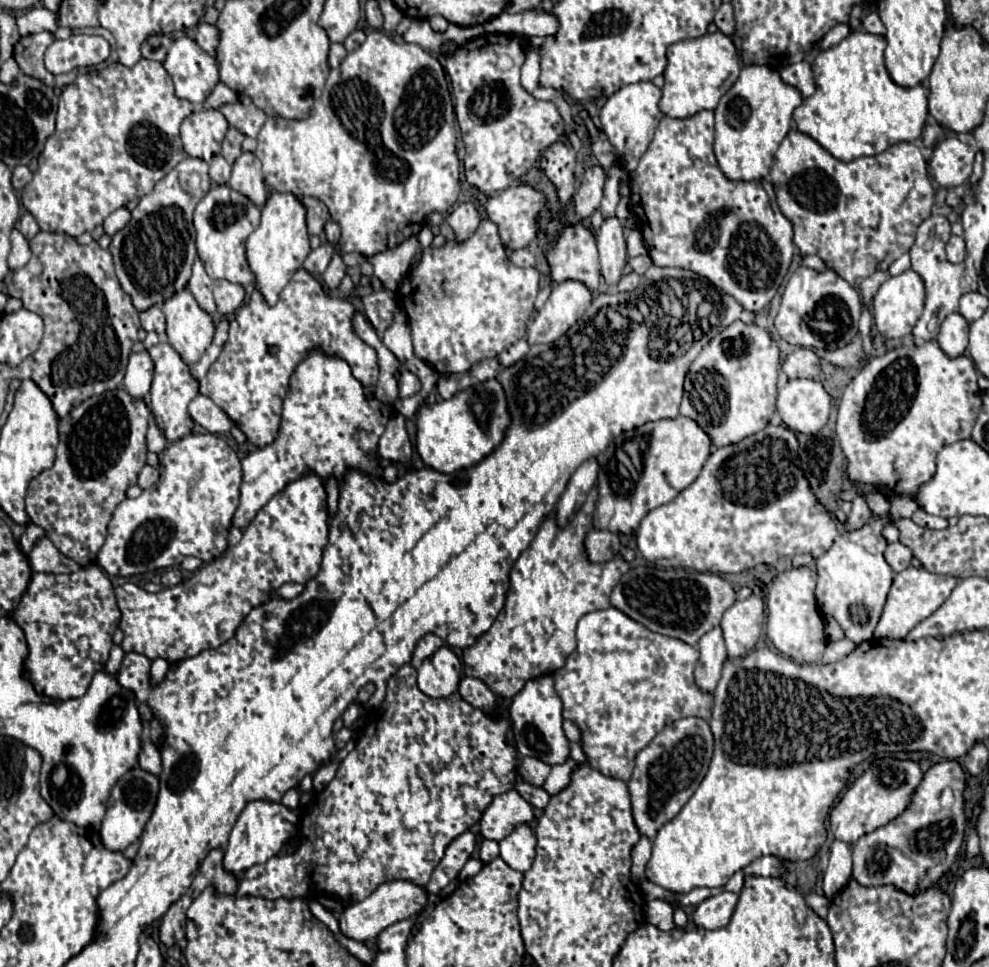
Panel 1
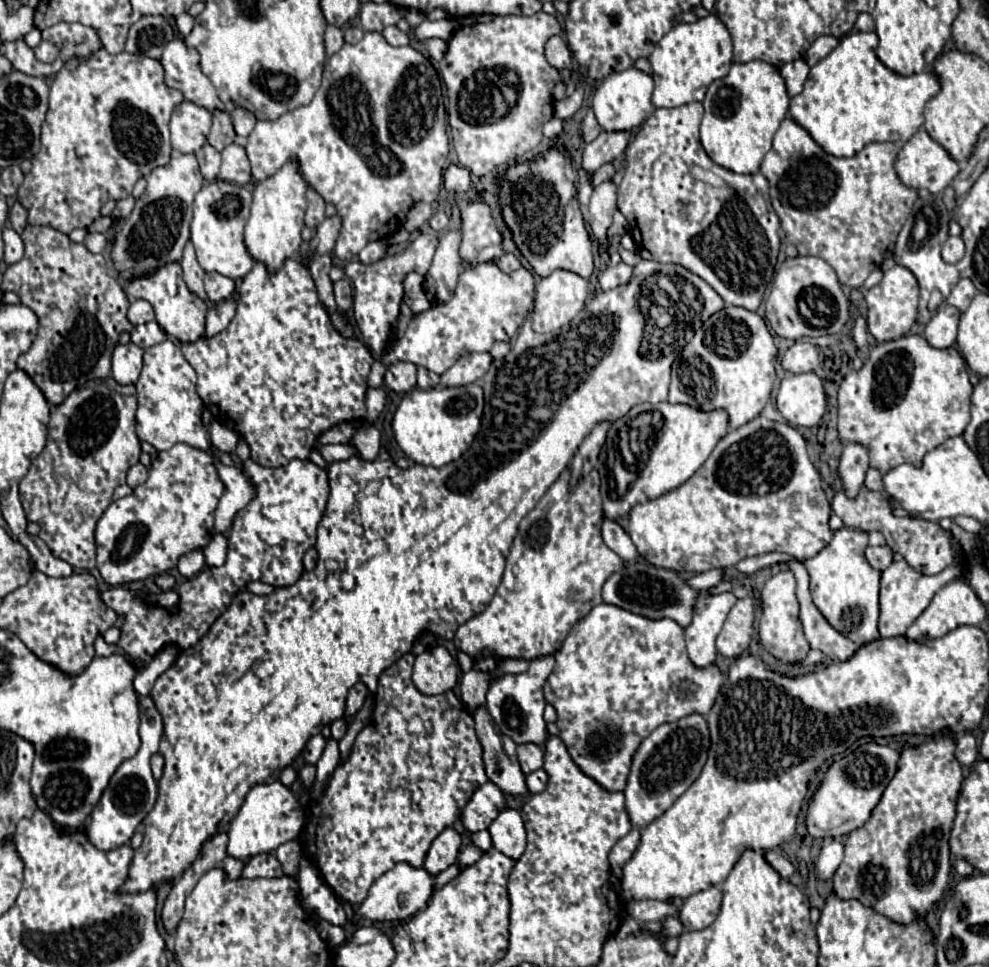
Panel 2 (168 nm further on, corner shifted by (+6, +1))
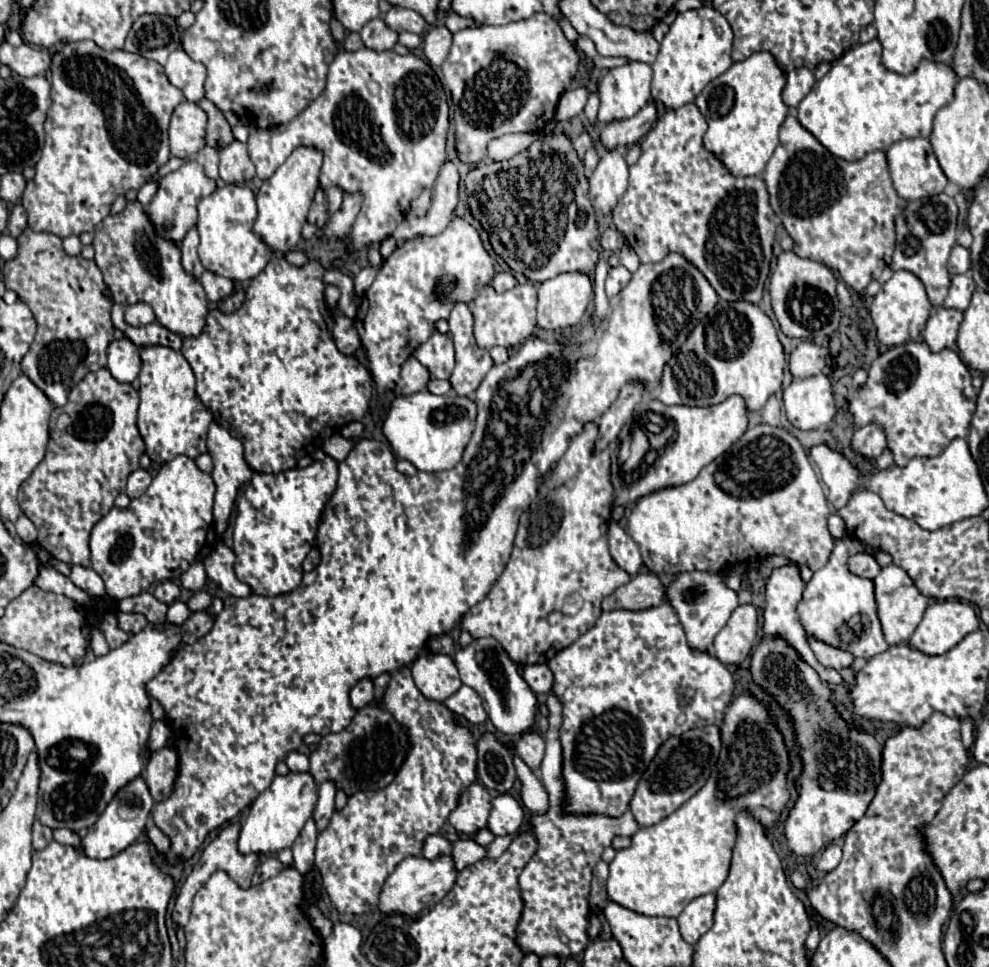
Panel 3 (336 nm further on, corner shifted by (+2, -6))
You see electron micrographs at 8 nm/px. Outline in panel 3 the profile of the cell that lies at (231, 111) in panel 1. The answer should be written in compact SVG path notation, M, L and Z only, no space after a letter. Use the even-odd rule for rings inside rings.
M177 49L169 55L165 75L183 91L187 101L199 103L205 97L205 65L195 63L183 49Z

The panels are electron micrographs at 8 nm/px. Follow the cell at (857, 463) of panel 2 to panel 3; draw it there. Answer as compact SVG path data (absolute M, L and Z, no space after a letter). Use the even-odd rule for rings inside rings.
M867 425L867 427L855 429L853 441L851 441L851 449L859 457L869 459L873 463L885 451L885 447L887 447L885 433L881 429L877 429L877 425Z

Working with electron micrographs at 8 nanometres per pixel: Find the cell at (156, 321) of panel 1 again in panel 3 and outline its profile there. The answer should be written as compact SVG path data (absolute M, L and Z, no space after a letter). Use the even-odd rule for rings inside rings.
M137 303L137 305L127 305L125 309L125 321L129 325L135 325L135 327L141 327L141 325L149 325L155 321L155 313L149 305L145 303Z

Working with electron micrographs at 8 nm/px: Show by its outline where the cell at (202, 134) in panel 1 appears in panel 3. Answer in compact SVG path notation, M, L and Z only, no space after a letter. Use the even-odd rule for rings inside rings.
M183 101L175 107L169 125L171 155L189 159L205 147L205 111L191 101Z

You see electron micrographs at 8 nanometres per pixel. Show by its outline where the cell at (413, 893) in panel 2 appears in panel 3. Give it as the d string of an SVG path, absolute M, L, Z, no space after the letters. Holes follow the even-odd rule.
M407 857L397 865L397 869L387 877L381 895L379 895L379 911L381 913L399 913L399 915L419 915L423 909L433 907L445 893L453 887L457 877L455 865L451 857L439 857L437 861L427 861L423 857Z

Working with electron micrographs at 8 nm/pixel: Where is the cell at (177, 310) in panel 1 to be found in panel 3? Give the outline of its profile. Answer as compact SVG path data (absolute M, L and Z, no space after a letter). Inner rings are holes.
M137 201L115 215L105 217L95 229L95 261L103 271L105 283L111 289L113 301L135 305L139 301L153 307L157 321L181 337L199 337L209 313L209 301L201 283L189 277L181 265L181 251L171 241L161 241L145 217L145 209Z

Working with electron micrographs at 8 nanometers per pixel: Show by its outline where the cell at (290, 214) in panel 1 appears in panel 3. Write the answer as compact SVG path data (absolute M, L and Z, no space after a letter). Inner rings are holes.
M295 149L287 161L275 171L275 175L267 181L263 181L261 189L257 191L257 207L259 217L253 225L253 233L263 239L263 243L271 251L293 251L293 247L301 239L301 227L307 221L307 213L315 195L315 189L319 187L319 169L321 169L321 153L317 149Z

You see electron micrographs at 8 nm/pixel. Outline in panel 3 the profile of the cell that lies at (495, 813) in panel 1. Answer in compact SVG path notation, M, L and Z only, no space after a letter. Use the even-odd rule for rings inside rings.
M473 783L459 799L457 809L449 815L449 823L465 835L475 835L487 827L491 813L491 795L481 783Z

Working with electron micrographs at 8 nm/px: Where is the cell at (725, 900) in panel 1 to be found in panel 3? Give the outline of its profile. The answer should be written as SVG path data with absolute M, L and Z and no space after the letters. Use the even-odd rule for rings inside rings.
M701 895L693 899L683 913L677 917L681 935L687 943L695 945L701 935L705 935L713 927L713 913L715 913L715 895Z

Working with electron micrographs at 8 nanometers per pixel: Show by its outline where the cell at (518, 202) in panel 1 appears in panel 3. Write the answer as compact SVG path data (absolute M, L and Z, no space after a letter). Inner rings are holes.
M455 217L447 225L447 229L435 237L421 235L399 245L399 249L383 263L373 285L363 295L363 305L359 309L359 319L363 323L363 329L359 329L361 345L369 359L369 371L381 391L393 389L401 365L407 361L413 349L417 349L417 345L421 345L421 341L425 341L429 333L433 333L435 323L439 319L449 317L449 309L453 309L453 301L469 303L481 291L483 285L491 283L491 279L495 277L493 267L495 267L495 259L485 251L481 235L469 221L461 217Z

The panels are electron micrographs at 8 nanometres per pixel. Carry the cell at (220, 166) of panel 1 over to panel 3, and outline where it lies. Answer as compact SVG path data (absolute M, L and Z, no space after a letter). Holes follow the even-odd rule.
M203 147L199 153L197 153L197 159L199 163L205 167L205 175L211 177L211 179L217 179L219 173L217 173L217 167L219 167L219 151L213 149L213 147Z

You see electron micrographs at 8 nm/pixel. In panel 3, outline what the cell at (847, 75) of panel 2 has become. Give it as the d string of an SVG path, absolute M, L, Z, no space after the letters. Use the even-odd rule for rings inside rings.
M877 39L869 43L859 43L849 49L843 57L833 61L831 71L815 83L815 87L807 93L807 97L799 103L797 119L799 123L817 137L817 141L835 157L845 161L863 159L871 151L887 151L889 145L911 139L911 137L929 137L931 123L939 107L953 101L953 87L957 83L955 71L945 63L921 61L919 69L911 75L897 75L883 67L881 63L881 43Z

